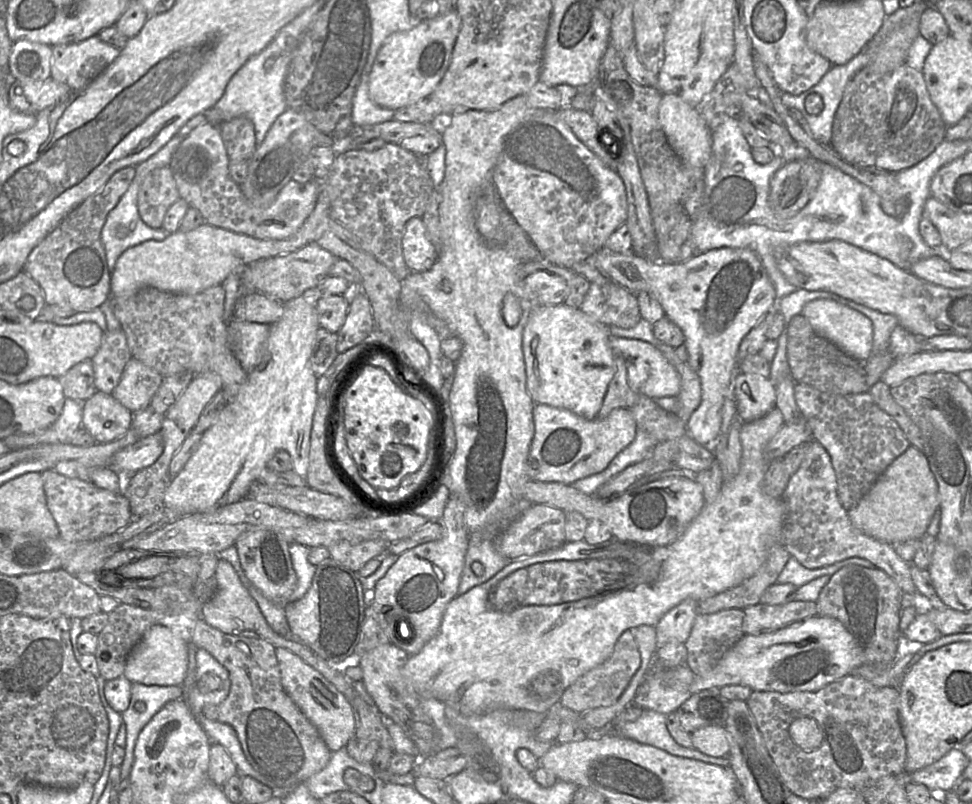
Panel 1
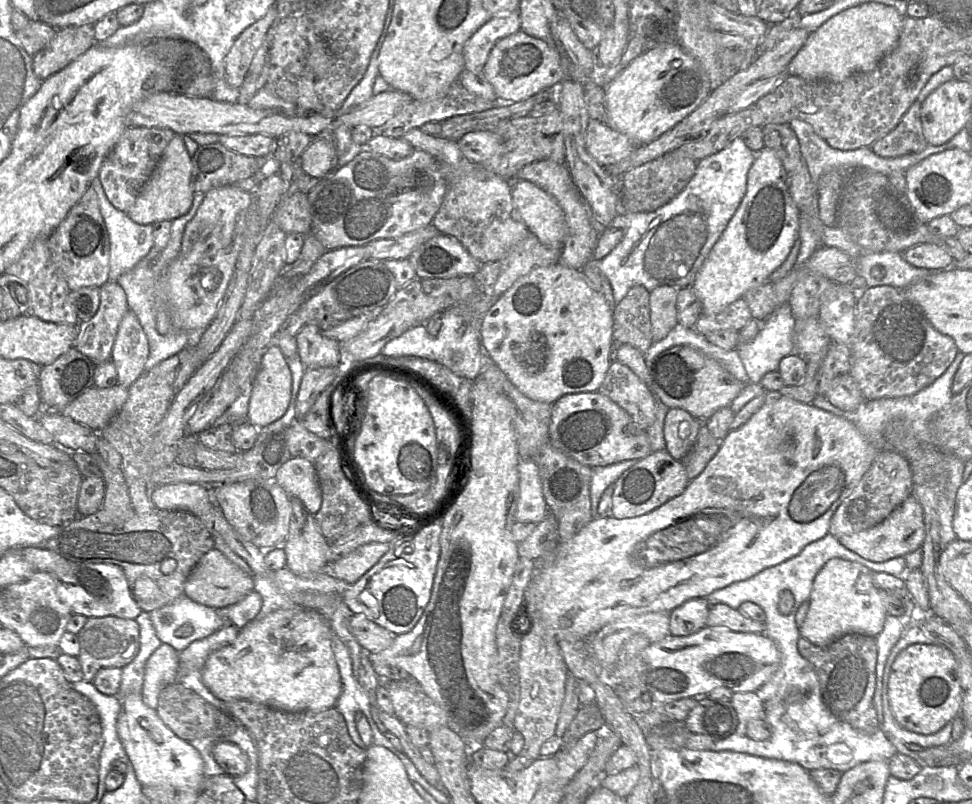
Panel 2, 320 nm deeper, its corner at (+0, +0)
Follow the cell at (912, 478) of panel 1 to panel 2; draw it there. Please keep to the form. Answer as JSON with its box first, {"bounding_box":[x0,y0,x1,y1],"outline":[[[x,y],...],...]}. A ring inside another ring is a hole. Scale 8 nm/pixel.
{"bounding_box":[837,494,925,562],"outline":[[[911,494],[879,524],[837,539],[846,548],[873,562],[885,562],[893,558],[905,557],[921,548],[925,539],[923,508],[916,497]]]}

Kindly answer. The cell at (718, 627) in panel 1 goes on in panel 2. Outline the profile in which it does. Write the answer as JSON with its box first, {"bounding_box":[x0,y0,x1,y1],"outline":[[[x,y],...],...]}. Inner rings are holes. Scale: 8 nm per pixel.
{"bounding_box":[669,598,710,636],"outline":[[[694,598],[669,612],[669,631],[673,636],[692,635],[707,626],[710,605],[705,598]]]}

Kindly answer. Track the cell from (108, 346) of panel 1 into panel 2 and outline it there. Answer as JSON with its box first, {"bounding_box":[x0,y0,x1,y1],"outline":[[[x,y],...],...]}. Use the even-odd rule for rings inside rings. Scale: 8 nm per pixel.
{"bounding_box":[73,280,130,365],"outline":[[[108,280],[100,286],[99,298],[99,307],[93,317],[77,324],[73,345],[94,365],[111,359],[119,324],[130,310],[125,292],[116,281]]]}

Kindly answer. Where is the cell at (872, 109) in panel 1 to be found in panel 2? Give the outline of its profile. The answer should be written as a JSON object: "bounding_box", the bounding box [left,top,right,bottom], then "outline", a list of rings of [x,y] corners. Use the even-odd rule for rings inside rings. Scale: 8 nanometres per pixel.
{"bounding_box":[870,101,928,158],"outline":[[[915,101],[898,125],[870,146],[875,154],[885,158],[895,158],[919,153],[928,146],[922,128],[921,104]]]}

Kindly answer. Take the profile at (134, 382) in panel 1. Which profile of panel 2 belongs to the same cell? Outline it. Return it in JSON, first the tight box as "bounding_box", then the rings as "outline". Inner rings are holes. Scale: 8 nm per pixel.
{"bounding_box":[111,310,149,388],"outline":[[[132,310],[123,316],[115,341],[112,347],[111,360],[117,373],[117,384],[129,388],[144,372],[144,367],[149,356],[149,344],[139,320]]]}

